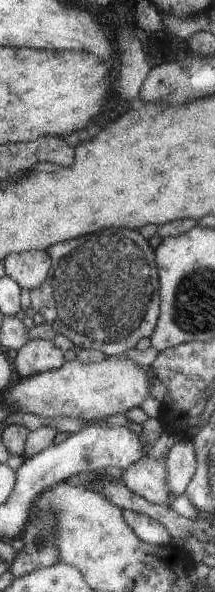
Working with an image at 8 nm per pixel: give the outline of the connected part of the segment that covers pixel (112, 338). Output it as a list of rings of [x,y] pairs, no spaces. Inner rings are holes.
[[[107,230],[101,234],[89,234],[59,242],[46,252],[52,261],[51,271],[43,284],[31,291],[30,306],[45,317],[45,323],[55,333],[65,335],[77,350],[94,349],[107,356],[122,356],[127,350],[135,349],[142,338],[151,337],[160,316],[160,283],[155,266],[155,252],[139,232]]]

